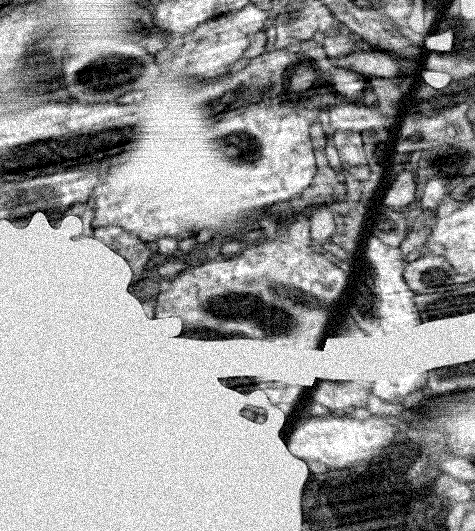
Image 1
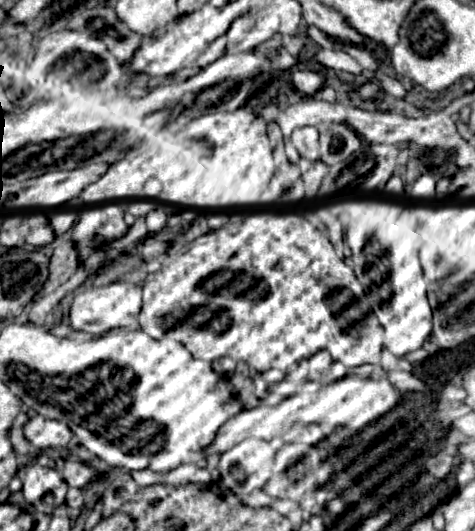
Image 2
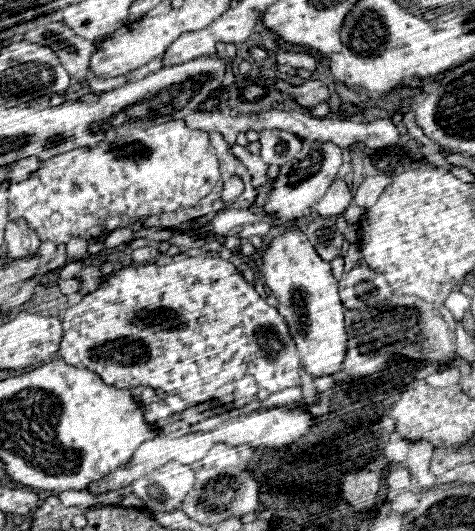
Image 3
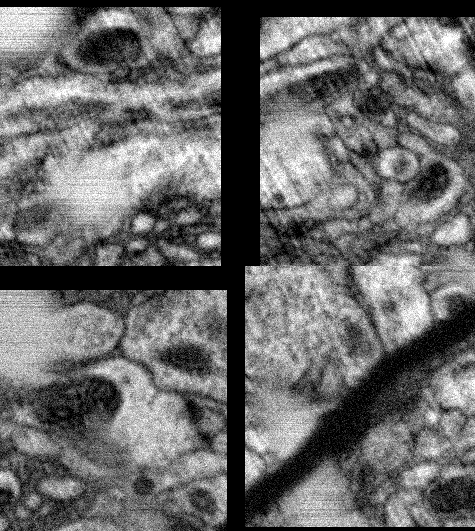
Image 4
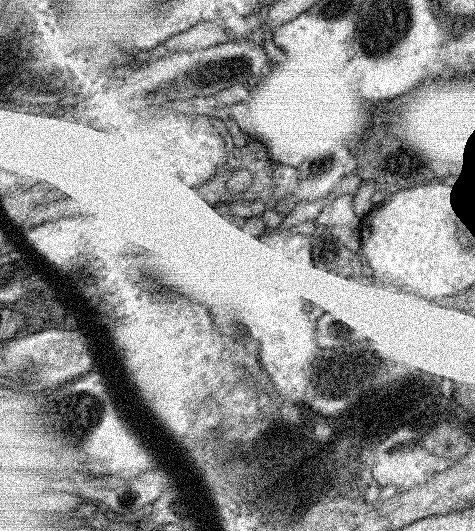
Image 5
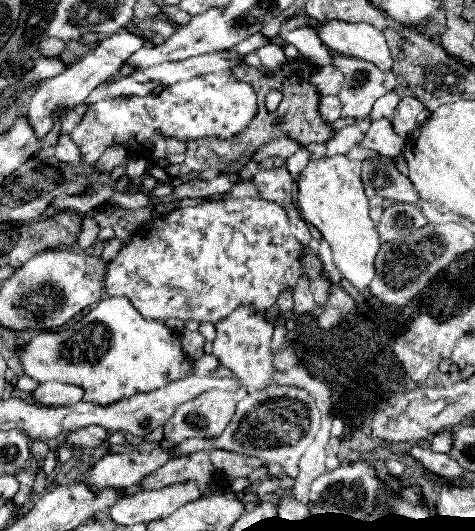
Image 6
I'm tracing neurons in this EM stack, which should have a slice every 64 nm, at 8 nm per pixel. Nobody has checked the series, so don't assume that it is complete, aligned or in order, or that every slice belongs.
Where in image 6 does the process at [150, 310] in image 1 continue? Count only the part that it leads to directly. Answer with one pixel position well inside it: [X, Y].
[43, 295]

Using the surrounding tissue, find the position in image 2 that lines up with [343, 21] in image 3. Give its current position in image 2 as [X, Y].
[397, 13]

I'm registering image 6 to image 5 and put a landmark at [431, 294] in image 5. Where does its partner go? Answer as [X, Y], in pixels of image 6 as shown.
[474, 223]

